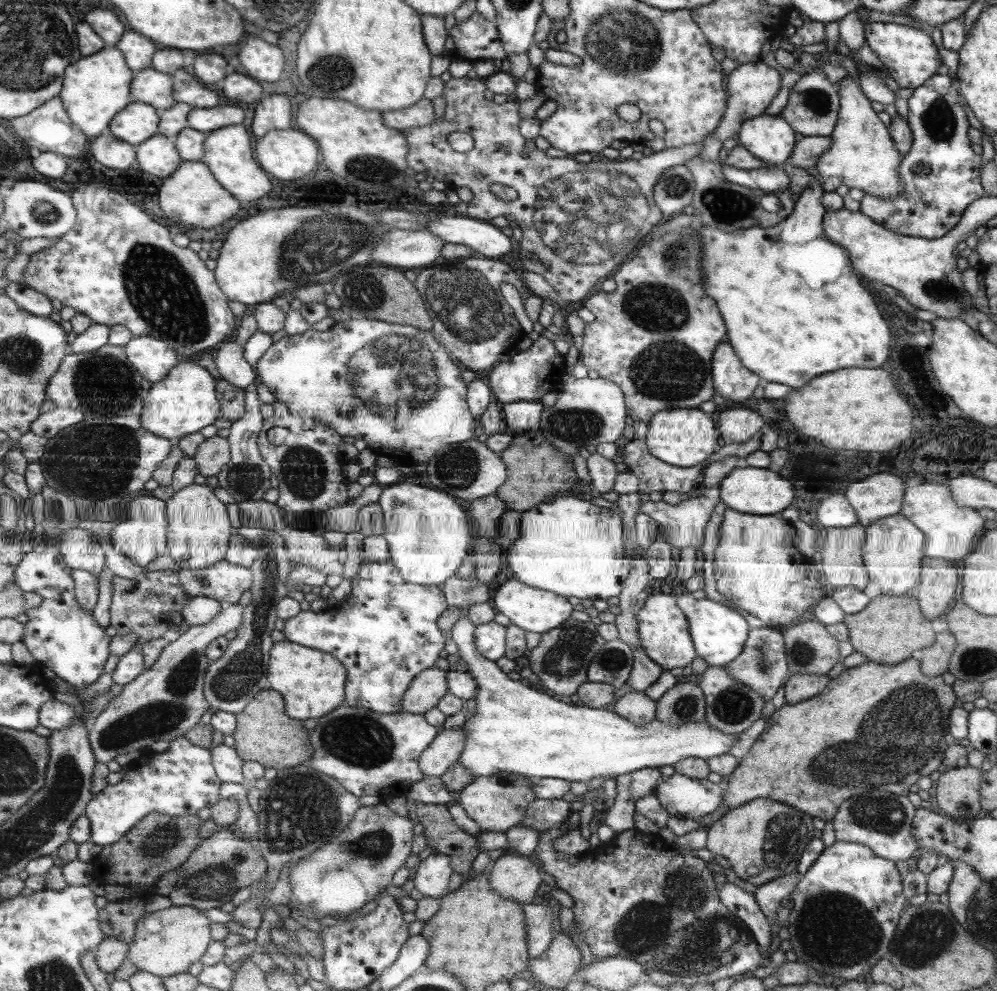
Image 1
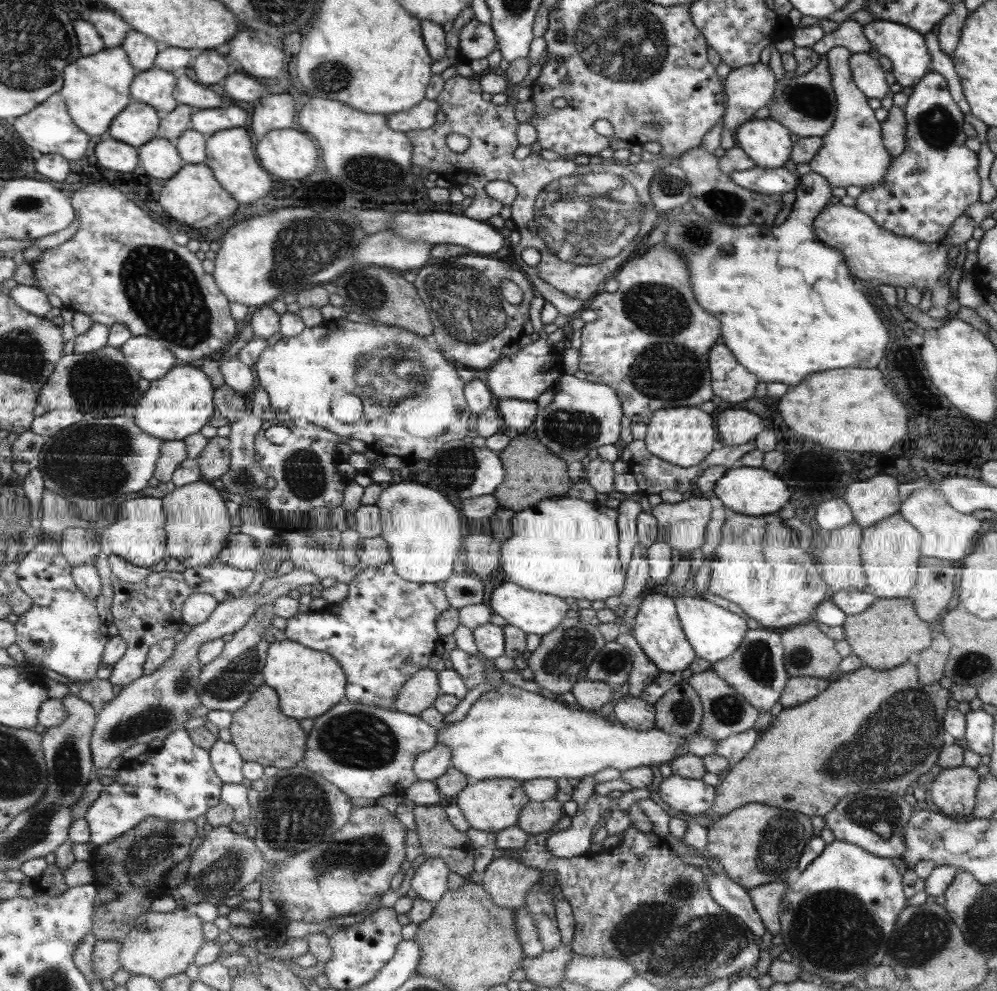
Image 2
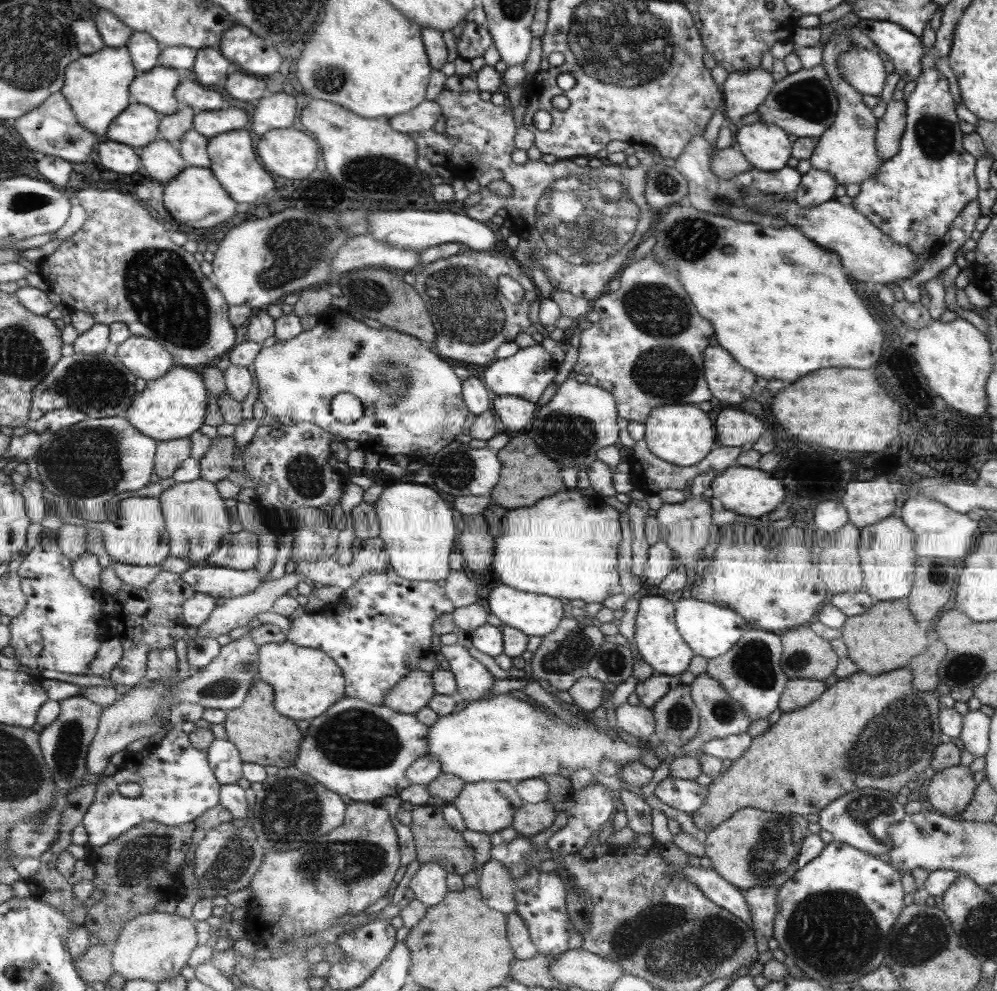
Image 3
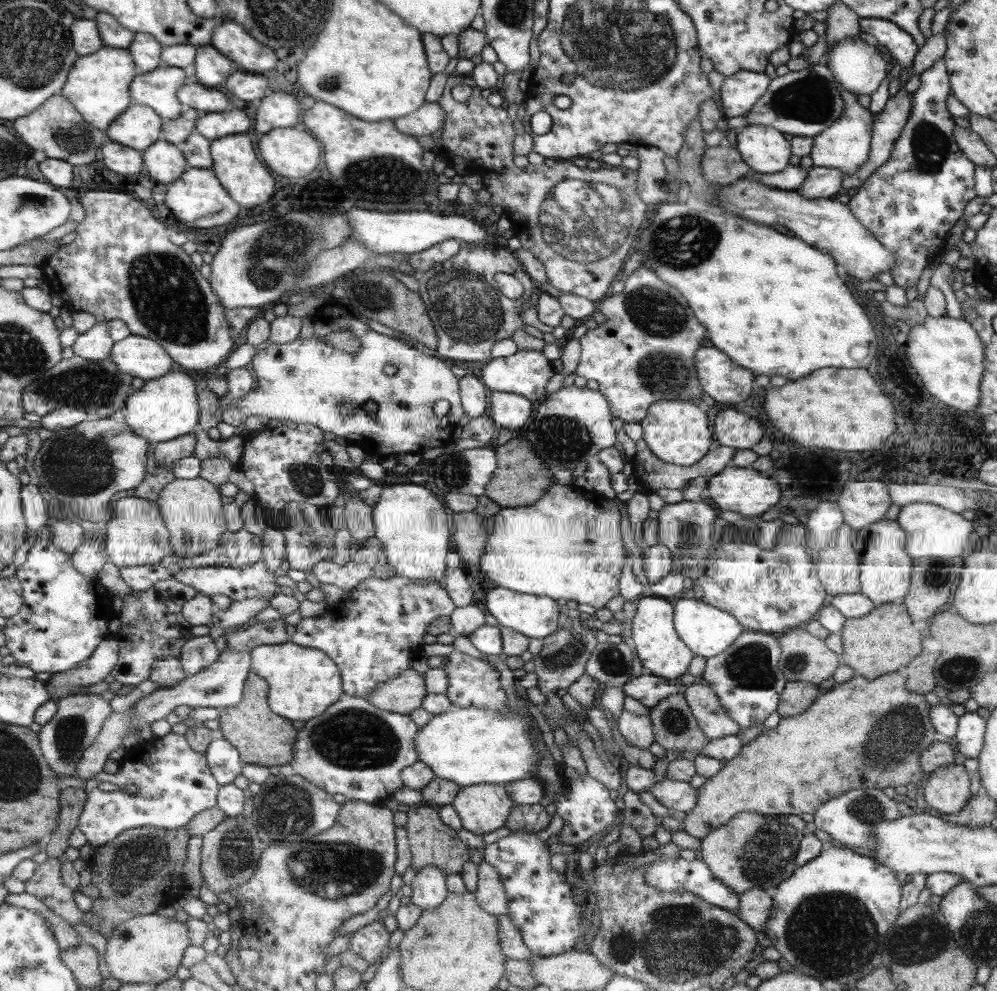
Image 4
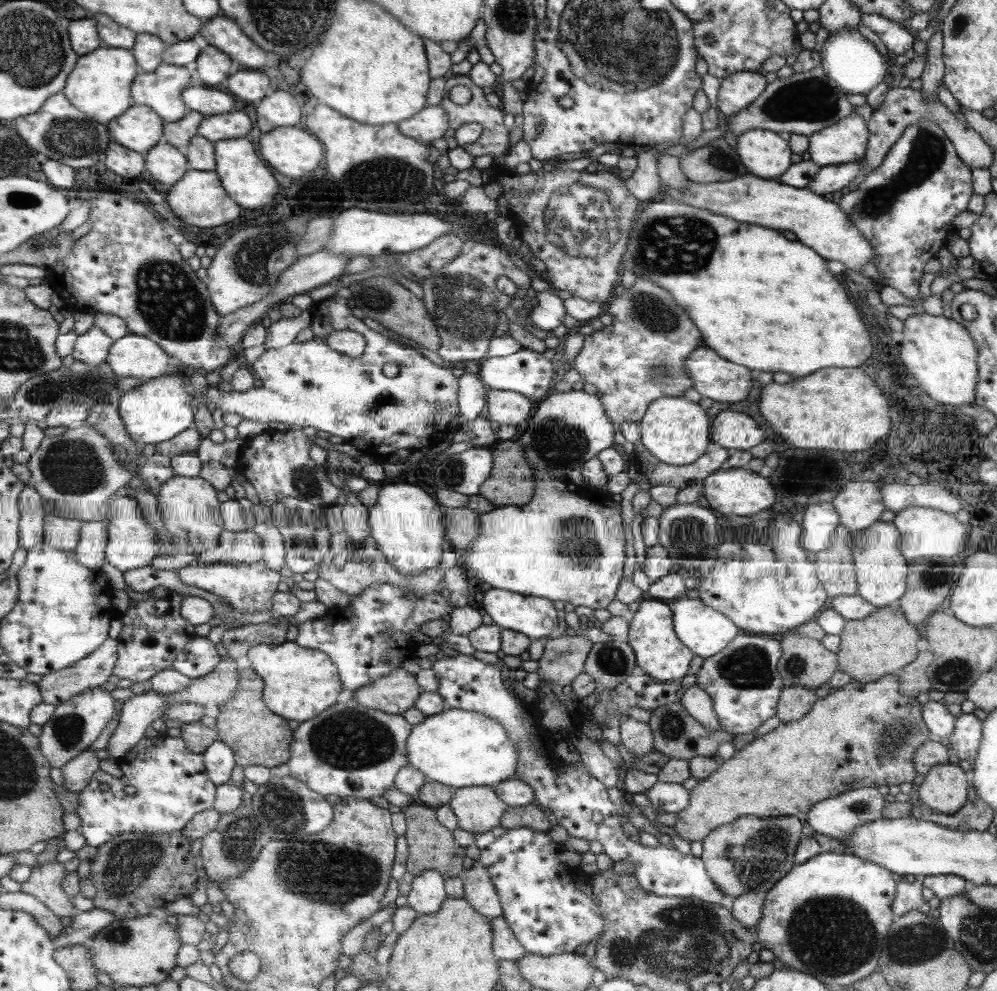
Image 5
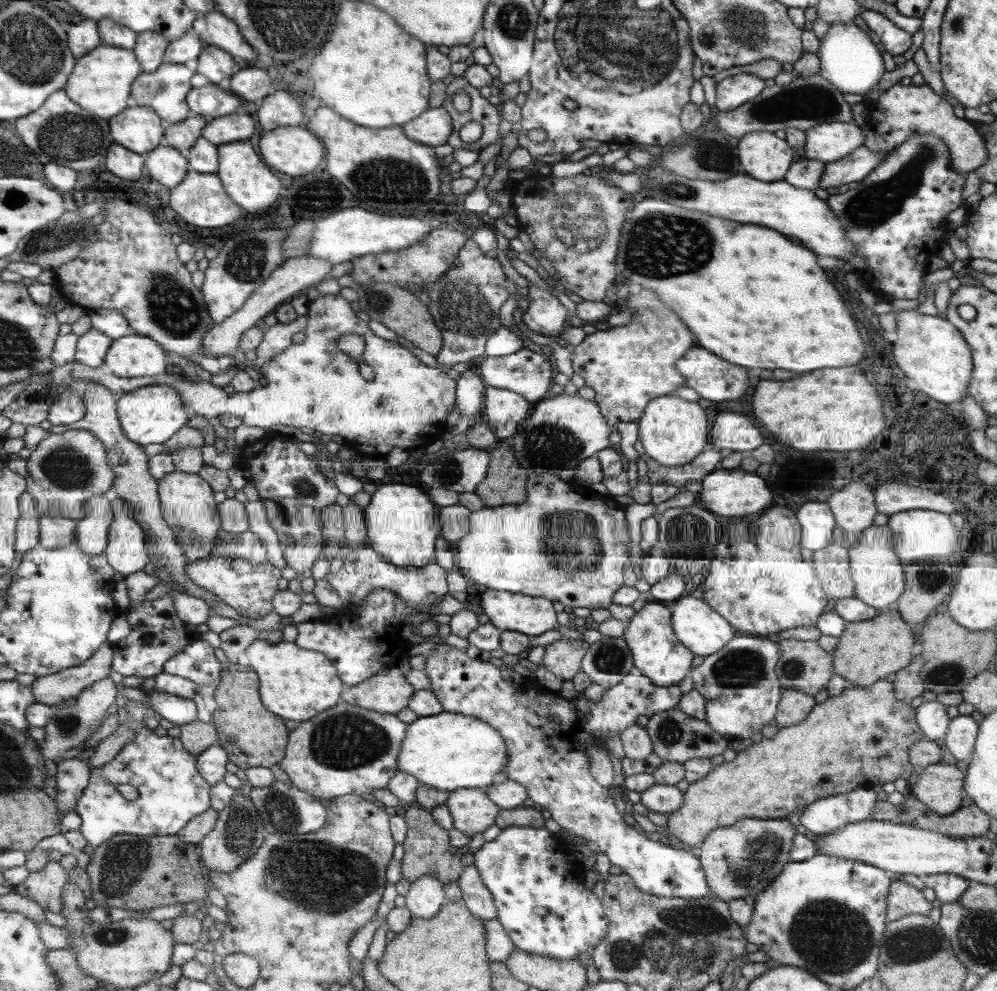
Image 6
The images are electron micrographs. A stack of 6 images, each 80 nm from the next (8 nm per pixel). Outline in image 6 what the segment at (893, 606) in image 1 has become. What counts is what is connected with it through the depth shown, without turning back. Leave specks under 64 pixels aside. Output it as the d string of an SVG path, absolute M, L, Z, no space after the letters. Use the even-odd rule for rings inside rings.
M897 610L878 613L869 620L849 622L838 636L838 643L831 653L833 674L840 676L850 686L869 686L883 678L888 679L894 672L905 668L911 660L909 648L913 646L913 634L901 622Z

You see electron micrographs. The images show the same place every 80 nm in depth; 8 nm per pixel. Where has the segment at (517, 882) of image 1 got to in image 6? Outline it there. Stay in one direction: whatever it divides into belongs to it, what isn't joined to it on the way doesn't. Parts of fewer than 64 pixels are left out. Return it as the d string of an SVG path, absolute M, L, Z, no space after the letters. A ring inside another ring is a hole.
M473 865L463 868L462 875L456 881L461 891L461 903L475 919L494 920L497 916L491 893L481 882L479 873Z

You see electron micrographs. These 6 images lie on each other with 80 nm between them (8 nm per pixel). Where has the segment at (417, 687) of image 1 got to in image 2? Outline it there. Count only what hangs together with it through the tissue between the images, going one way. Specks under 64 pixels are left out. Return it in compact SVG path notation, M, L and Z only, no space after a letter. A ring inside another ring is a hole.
M422 668L414 672L394 696L393 709L419 716L438 698L439 687L436 672Z

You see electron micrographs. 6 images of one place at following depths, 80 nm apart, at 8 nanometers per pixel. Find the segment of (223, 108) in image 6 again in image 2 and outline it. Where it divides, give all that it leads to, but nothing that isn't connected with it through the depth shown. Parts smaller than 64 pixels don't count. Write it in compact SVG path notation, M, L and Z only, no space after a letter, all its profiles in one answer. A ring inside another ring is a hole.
M183 73L178 75L178 86L174 96L180 105L189 105L195 110L197 108L203 108L203 110L221 108L221 104L223 104L223 98L217 92L207 90L203 84L191 80Z

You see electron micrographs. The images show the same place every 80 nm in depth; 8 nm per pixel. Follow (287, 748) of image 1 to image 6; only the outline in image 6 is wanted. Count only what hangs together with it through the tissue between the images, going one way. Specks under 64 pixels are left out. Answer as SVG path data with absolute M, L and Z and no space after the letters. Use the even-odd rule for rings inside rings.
M225 663L220 682L212 695L215 715L213 723L219 733L220 745L227 749L229 758L238 768L267 768L278 763L285 755L289 731L283 720L275 716L262 704L258 693L258 675L249 664Z

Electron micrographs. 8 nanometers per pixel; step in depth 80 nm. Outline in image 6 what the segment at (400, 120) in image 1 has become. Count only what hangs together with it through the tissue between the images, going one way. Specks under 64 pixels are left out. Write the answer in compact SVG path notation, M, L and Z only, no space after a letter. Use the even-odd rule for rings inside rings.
M442 106L428 108L418 118L403 124L402 131L407 137L425 147L441 146L448 142L453 131L453 122Z

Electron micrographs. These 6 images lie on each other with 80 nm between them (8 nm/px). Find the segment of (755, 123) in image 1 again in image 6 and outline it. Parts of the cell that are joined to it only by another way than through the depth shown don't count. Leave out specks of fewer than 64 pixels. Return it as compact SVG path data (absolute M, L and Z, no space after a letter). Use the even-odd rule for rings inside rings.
M753 131L738 138L737 162L745 174L763 182L785 180L793 162L793 150L786 140L779 140L767 131Z

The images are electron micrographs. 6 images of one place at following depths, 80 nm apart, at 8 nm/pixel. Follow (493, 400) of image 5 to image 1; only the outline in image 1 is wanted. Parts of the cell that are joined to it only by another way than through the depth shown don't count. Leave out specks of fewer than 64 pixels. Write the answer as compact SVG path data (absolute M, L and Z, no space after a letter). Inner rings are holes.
M515 401L499 404L503 424L511 430L533 430L539 424L539 415L544 409L539 401Z

